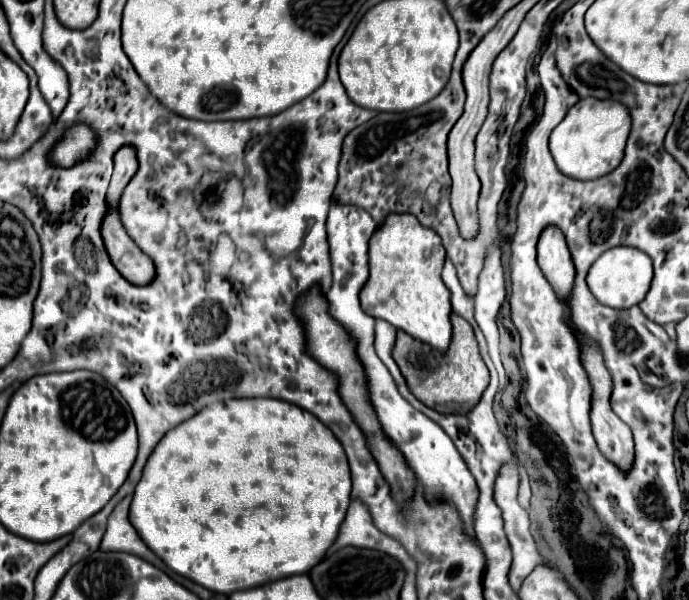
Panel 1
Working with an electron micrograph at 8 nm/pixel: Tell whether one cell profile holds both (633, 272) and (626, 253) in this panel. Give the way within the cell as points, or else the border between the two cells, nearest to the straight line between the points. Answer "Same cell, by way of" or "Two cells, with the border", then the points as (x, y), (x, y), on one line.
Same cell, by way of (619, 267)

